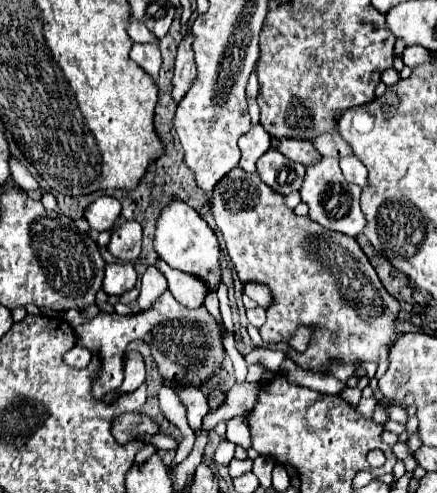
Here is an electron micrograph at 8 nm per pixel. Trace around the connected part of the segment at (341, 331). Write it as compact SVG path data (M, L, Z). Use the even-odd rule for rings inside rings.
M241 168L231 170L213 190L211 198L211 212L215 216L217 228L223 234L227 254L231 262L235 264L235 272L243 282L259 282L271 288L273 292L273 306L267 310L267 322L259 330L261 338L265 342L279 342L287 338L291 332L295 332L299 326L307 324L319 324L321 330L315 332L315 336L309 342L307 352L298 353L290 351L286 357L292 359L297 366L309 368L319 372L323 366L331 368L331 376L339 378L341 382L347 382L353 372L353 360L373 360L379 362L377 374L385 374L387 370L387 350L393 342L395 332L395 320L399 312L399 302L383 288L379 276L375 274L373 266L369 264L365 252L359 248L355 238L349 238L345 234L333 234L331 230L325 230L323 226L317 226L315 222L309 222L309 216L295 216L293 210L289 210L283 204L283 196L275 190L269 190L259 178L259 174L249 174ZM329 358L341 358L343 366L333 364Z

